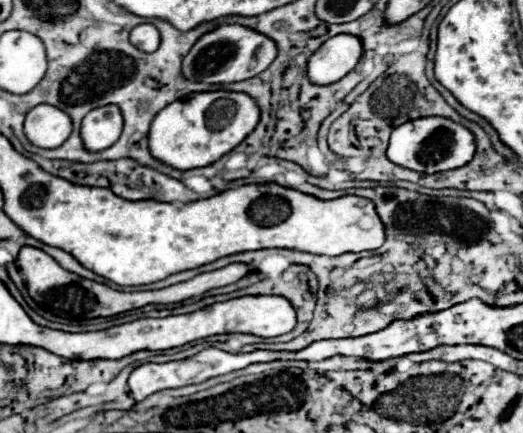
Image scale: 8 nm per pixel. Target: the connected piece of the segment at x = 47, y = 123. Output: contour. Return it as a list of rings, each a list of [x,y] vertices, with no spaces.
[[[40,104],[26,114],[24,134],[38,148],[58,148],[72,132],[72,120],[60,108]]]

